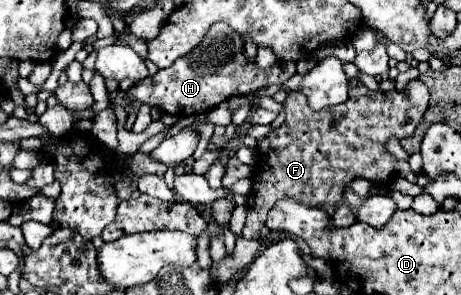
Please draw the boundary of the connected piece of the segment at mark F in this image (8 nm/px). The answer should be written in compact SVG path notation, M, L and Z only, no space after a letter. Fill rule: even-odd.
M421 81L409 83L407 91L409 91L409 97L403 97L403 93L395 91L395 89L383 93L383 91L369 91L365 85L353 85L349 89L351 97L343 105L321 109L321 111L311 111L305 95L299 91L291 91L283 103L285 123L267 135L271 139L269 151L263 157L261 171L259 171L259 167L255 169L253 195L249 195L249 201L255 203L251 207L255 207L255 209L247 211L247 223L243 229L243 237L253 239L261 233L261 229L265 227L265 223L261 223L261 221L265 221L271 205L279 199L289 197L289 199L297 199L299 203L303 203L307 207L321 207L321 209L329 211L329 209L335 209L341 205L345 185L349 185L357 177L369 179L375 185L389 185L397 177L397 171L395 171L397 159L385 149L385 143L391 135L397 135L399 141L409 137L417 129L417 125L427 109L427 103L429 103L429 91Z

